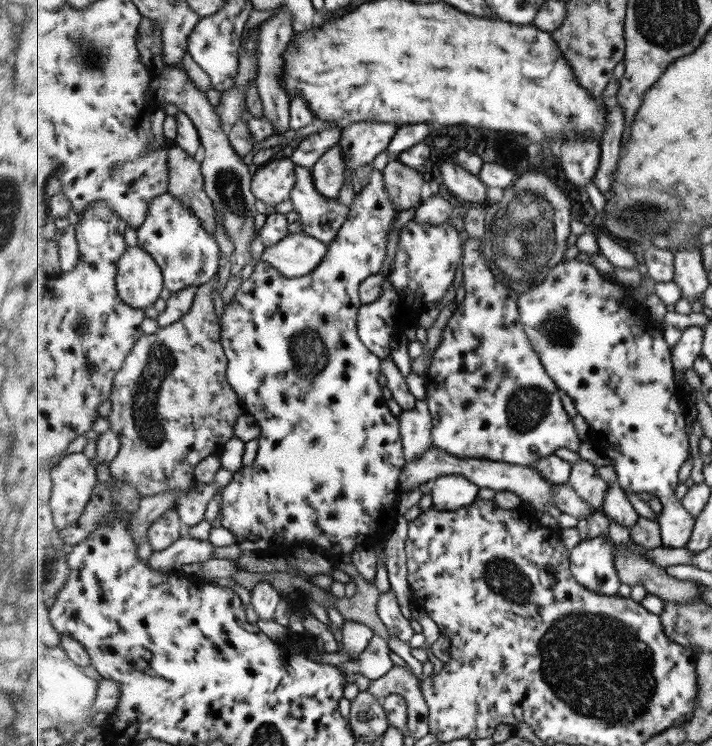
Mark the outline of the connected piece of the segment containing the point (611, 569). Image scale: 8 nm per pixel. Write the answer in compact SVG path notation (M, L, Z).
M605 538L582 540L573 548L571 571L583 587L602 595L617 595L622 582L615 568L615 557L611 544Z

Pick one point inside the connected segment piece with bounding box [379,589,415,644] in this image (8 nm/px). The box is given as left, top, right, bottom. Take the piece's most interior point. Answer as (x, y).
(390, 612)

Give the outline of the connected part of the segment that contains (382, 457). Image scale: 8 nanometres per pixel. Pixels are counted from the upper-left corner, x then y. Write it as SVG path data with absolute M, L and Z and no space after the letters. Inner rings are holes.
M375 170L369 176L368 185L356 195L350 213L345 224L339 231L337 238L328 245L328 253L323 262L311 274L302 277L289 277L281 274L277 268L262 259L257 262L251 276L245 280L236 292L235 298L225 306L225 313L221 317L222 345L230 360L228 366L228 381L234 387L235 392L242 399L242 404L247 413L253 415L262 428L260 447L256 461L251 466L244 466L239 472L234 473L233 480L221 490L222 497L222 526L229 528L235 536L236 544L243 554L252 553L264 555L271 548L283 551L290 549L299 540L313 540L313 544L327 548L332 557L343 553L355 553L355 546L367 540L367 536L373 536L381 526L387 522L393 522L398 513L398 499L402 491L402 473L406 468L406 453L398 416L387 406L387 400L383 398L383 388L379 384L379 376L382 372L383 358L375 354L358 335L358 314L364 306L360 295L360 286L366 278L380 272L387 258L388 236L392 224L396 219L398 210L392 203L389 193L385 188L383 171Z

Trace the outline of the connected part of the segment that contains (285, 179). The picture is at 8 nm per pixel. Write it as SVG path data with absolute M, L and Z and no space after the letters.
M275 159L261 168L254 169L253 194L268 207L291 198L297 184L297 165L290 159Z

